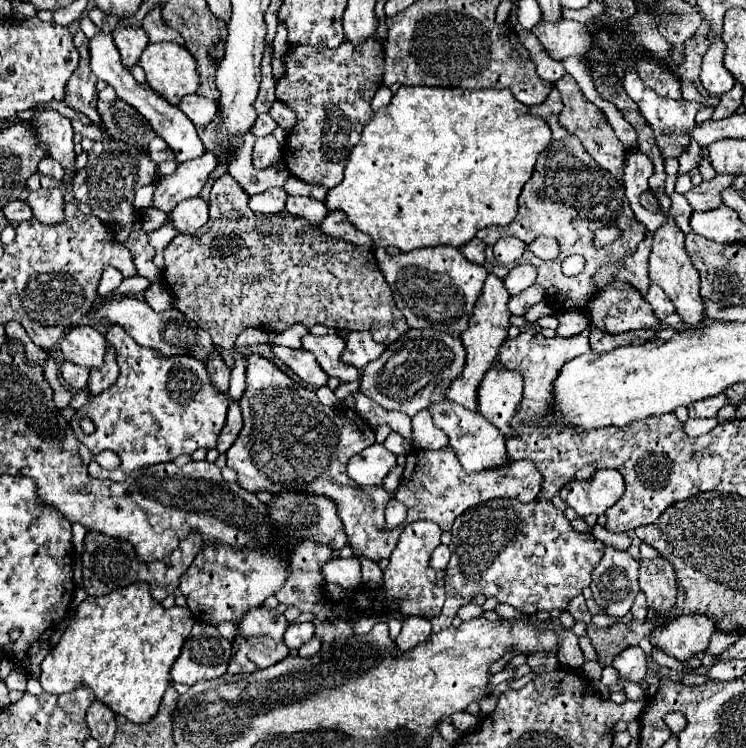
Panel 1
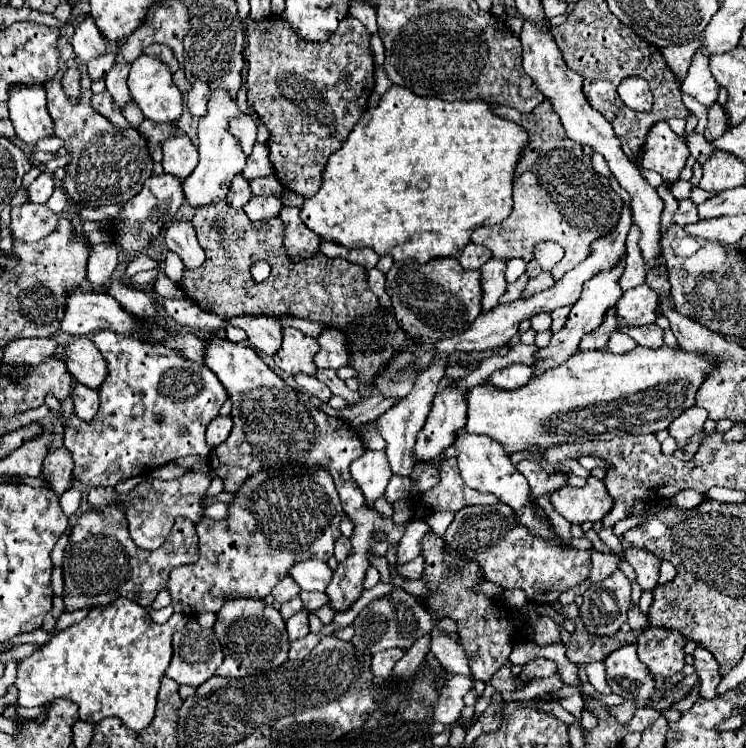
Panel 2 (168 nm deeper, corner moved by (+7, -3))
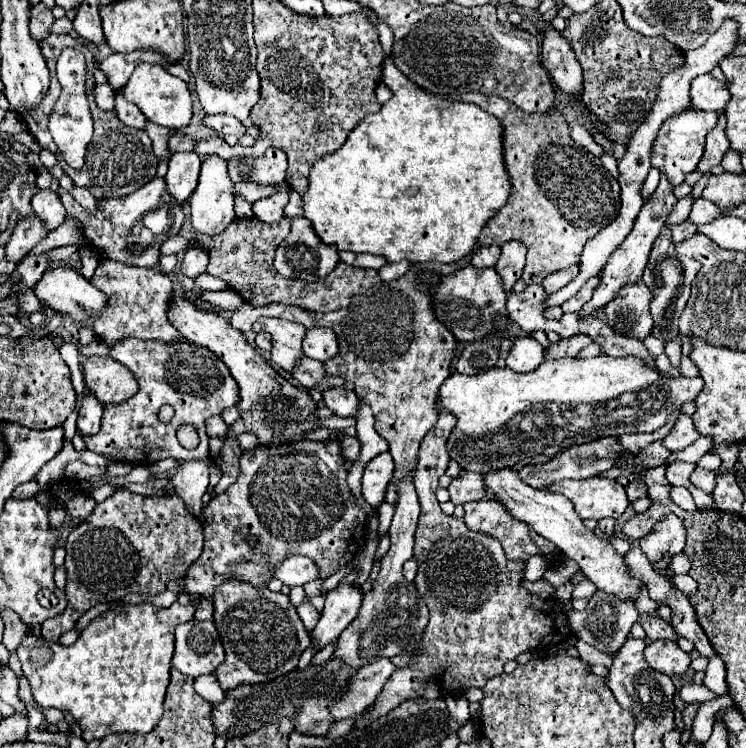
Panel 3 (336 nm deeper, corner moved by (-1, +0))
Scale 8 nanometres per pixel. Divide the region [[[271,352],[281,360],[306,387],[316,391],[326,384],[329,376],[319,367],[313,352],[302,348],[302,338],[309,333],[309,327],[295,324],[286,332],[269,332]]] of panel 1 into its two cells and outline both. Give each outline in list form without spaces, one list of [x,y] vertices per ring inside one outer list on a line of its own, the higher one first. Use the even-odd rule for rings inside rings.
[[[295,324],[286,332],[269,332],[269,343],[288,346],[293,349],[302,348],[302,338],[309,333],[309,327],[304,324]]]
[[[270,344],[271,352],[277,360],[281,360],[306,387],[316,391],[326,384],[329,376],[319,367],[313,352],[304,348],[293,349],[288,346]]]

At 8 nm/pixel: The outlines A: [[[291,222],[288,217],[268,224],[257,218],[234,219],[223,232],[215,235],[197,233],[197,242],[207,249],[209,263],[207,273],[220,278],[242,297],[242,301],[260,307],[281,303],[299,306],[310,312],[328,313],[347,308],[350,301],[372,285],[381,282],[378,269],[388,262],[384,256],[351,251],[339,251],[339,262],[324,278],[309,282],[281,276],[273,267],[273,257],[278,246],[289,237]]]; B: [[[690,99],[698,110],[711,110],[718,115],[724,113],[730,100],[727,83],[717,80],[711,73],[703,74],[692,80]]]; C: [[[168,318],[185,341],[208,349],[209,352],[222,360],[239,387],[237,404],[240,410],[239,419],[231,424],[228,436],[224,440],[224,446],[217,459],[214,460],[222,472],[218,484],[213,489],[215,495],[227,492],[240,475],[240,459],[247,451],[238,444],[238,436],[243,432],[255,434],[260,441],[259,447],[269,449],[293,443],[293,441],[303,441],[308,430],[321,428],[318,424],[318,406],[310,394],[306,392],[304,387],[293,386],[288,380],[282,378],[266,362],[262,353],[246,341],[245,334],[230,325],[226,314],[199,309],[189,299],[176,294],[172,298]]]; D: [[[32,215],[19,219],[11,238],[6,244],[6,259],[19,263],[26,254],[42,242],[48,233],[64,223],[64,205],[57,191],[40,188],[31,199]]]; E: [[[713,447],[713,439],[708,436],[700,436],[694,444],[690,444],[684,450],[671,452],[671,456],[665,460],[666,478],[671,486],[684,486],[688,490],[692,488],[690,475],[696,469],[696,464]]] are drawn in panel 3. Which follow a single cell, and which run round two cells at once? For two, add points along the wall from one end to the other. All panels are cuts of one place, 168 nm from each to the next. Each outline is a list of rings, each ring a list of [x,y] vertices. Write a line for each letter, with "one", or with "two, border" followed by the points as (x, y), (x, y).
A: two, border (339, 261), (344, 261), (357, 267), (377, 270)
B: one
C: one
D: two, border (32, 211), (40, 218), (49, 232)
E: two, border (694, 463), (692, 461), (675, 459), (666, 465)

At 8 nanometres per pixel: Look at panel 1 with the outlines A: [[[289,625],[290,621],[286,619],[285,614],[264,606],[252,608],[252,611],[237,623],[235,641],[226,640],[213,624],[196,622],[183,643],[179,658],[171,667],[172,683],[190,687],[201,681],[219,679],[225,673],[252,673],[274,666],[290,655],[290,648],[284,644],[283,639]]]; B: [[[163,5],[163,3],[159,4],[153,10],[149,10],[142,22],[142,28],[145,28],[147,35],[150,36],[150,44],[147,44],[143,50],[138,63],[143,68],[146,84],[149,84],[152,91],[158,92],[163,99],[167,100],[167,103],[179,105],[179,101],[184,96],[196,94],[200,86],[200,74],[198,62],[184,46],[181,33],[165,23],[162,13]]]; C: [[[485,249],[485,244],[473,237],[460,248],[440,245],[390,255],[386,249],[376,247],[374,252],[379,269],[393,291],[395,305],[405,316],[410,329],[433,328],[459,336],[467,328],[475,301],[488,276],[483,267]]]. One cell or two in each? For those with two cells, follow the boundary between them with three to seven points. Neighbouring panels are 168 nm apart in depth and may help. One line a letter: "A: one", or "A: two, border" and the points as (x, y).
A: two, border (232, 641), (231, 655), (227, 665), (228, 672)
B: two, border (150, 43), (169, 40), (183, 45)
C: two, border (459, 248), (459, 251), (467, 259), (482, 265)

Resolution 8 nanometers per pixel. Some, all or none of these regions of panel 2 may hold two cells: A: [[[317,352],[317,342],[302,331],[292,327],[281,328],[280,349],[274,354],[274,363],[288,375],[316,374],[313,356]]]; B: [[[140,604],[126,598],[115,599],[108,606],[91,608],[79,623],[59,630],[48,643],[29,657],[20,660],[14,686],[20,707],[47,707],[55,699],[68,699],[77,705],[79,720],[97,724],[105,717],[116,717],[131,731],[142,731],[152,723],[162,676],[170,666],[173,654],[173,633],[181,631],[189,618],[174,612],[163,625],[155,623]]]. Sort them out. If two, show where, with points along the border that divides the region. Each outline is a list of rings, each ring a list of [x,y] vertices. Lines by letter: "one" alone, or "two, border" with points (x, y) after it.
A: one
B: one

